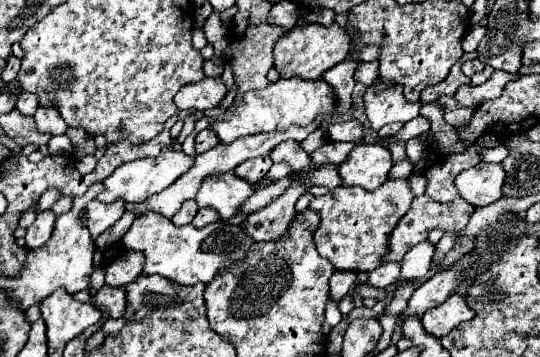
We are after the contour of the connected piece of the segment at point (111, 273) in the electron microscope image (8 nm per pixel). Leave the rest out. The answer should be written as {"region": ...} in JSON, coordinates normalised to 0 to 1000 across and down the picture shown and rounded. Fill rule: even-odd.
{"region":[[[231,700],[220,723],[213,723],[194,756],[194,796],[198,801],[231,801],[250,773],[261,768],[269,734],[269,711],[254,700]]]}

